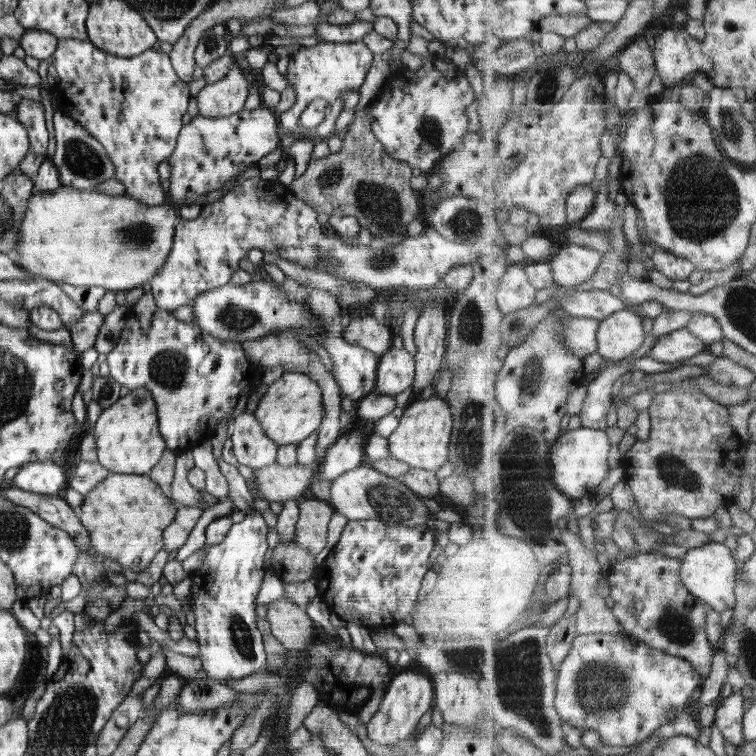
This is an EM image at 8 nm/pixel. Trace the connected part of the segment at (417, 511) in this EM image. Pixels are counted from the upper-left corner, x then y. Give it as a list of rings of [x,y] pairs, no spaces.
[[[363,463],[332,480],[328,503],[332,505],[334,512],[339,512],[348,520],[361,521],[373,518],[380,522],[386,522],[386,520],[396,522],[399,512],[403,516],[404,526],[416,527],[426,525],[428,514],[433,513],[422,499],[424,498],[406,487],[402,480],[382,474]]]

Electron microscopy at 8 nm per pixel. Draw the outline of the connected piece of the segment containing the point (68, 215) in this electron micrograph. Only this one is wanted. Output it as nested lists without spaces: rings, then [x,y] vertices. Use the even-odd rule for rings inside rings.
[[[60,186],[52,192],[46,192],[46,194],[40,194],[37,190],[32,192],[32,198],[28,200],[28,208],[24,212],[24,218],[18,221],[16,230],[19,230],[19,243],[16,244],[16,250],[14,255],[18,265],[22,269],[32,273],[34,278],[38,279],[44,277],[52,281],[52,283],[58,284],[58,281],[62,283],[68,283],[72,286],[95,286],[102,287],[107,291],[130,291],[132,288],[138,288],[144,282],[148,282],[154,274],[158,274],[158,270],[164,266],[168,254],[172,248],[174,241],[175,227],[177,222],[180,220],[178,214],[178,205],[162,203],[158,206],[150,206],[144,204],[142,201],[128,197],[126,194],[111,196],[104,193],[100,193],[97,190],[84,190],[74,188],[72,186]]]

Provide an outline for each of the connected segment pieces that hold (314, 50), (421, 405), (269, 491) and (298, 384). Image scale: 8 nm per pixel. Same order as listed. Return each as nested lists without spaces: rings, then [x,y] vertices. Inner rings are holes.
[[[363,40],[358,42],[334,43],[320,41],[312,47],[301,48],[288,58],[287,73],[284,76],[287,84],[296,88],[296,102],[288,111],[279,114],[279,125],[282,132],[290,133],[302,139],[323,139],[333,135],[335,123],[343,112],[342,92],[356,92],[366,80],[373,61],[372,51]],[[314,100],[324,102],[325,120],[316,128],[306,128],[300,122],[300,116]]]
[[[440,396],[415,401],[404,409],[398,427],[388,437],[390,455],[410,467],[437,471],[448,458],[454,421],[450,405]]]
[[[296,463],[290,466],[274,464],[254,470],[254,478],[262,498],[270,502],[298,500],[310,486],[316,466]]]
[[[286,370],[281,378],[268,386],[254,413],[264,433],[276,445],[298,444],[319,430],[323,421],[322,414],[325,414],[325,407],[322,389],[312,375]]]

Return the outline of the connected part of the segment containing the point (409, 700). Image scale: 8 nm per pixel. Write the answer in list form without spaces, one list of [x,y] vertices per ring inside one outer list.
[[[412,671],[396,672],[384,690],[378,712],[372,716],[367,727],[367,737],[377,745],[392,745],[406,739],[416,730],[422,716],[434,706],[432,678]]]

